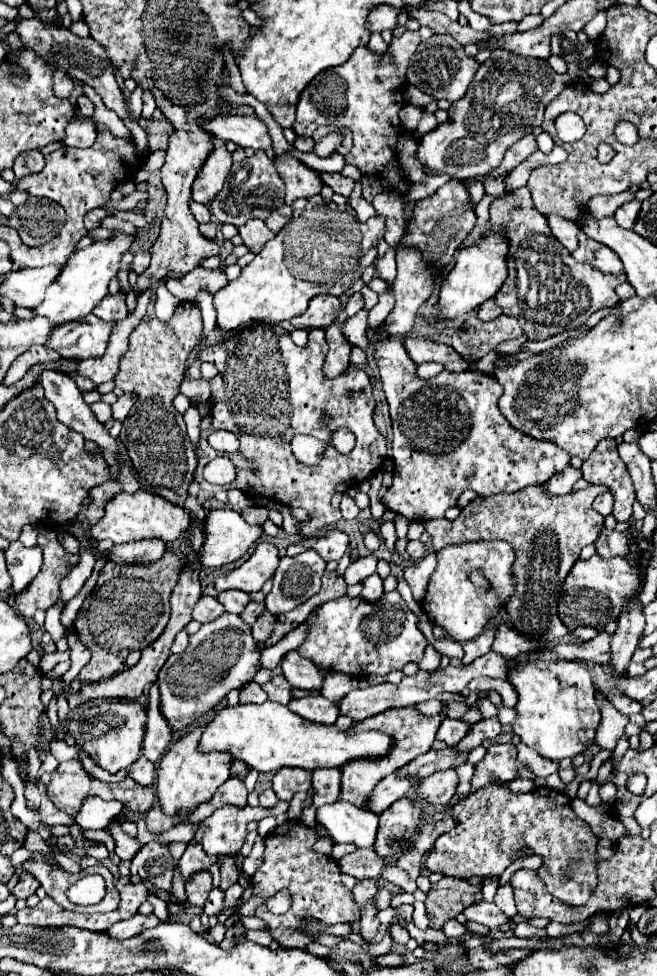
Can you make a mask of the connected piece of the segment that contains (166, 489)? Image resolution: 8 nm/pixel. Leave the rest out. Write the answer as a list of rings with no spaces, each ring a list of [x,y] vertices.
[[[153,296],[145,318],[129,336],[129,350],[121,356],[115,386],[123,392],[137,392],[139,400],[131,408],[131,414],[123,420],[119,440],[125,444],[133,466],[139,472],[139,484],[145,492],[163,496],[165,500],[183,506],[189,496],[187,488],[197,468],[197,456],[187,436],[183,414],[173,408],[173,396],[179,394],[179,386],[185,374],[185,362],[189,352],[199,344],[203,332],[201,310],[195,302],[181,302],[169,322],[157,320],[153,312]]]

